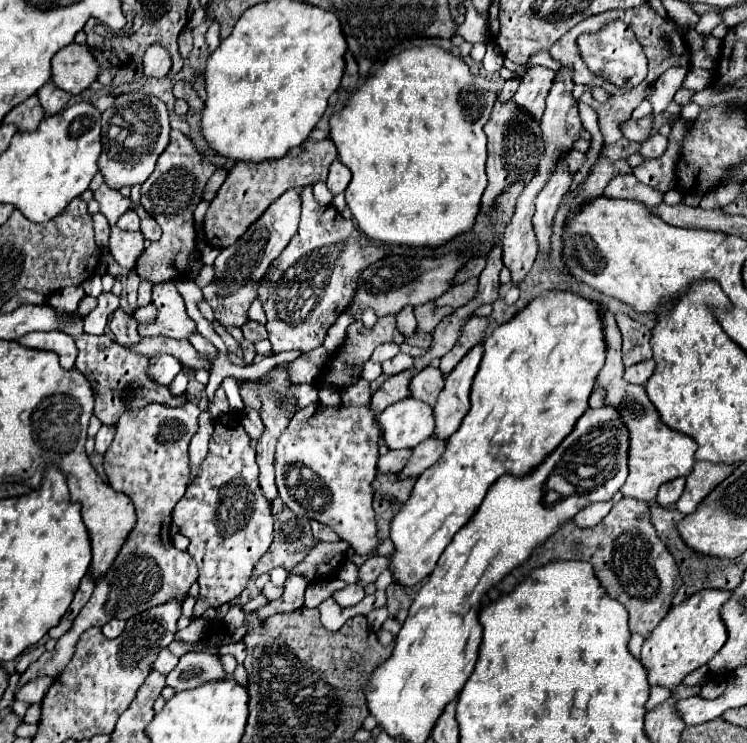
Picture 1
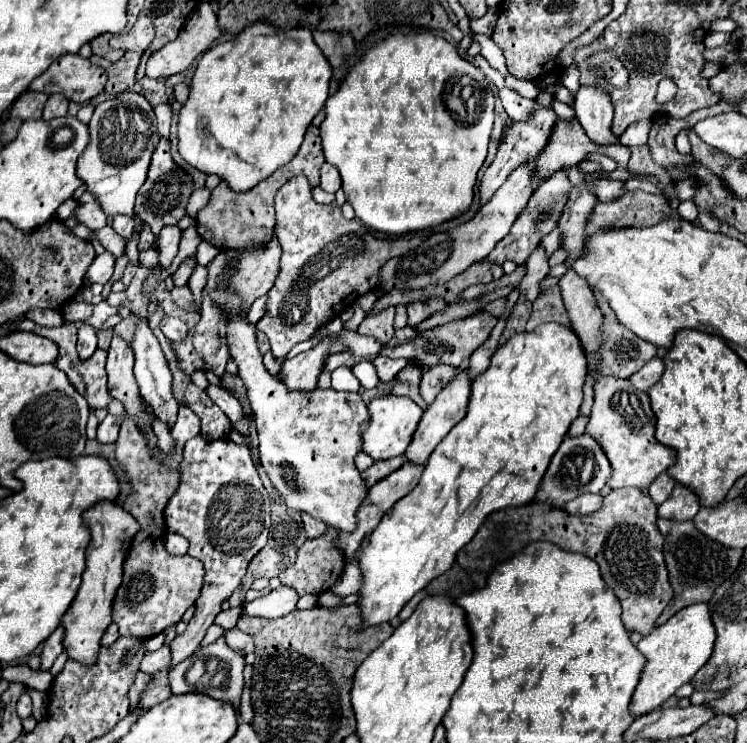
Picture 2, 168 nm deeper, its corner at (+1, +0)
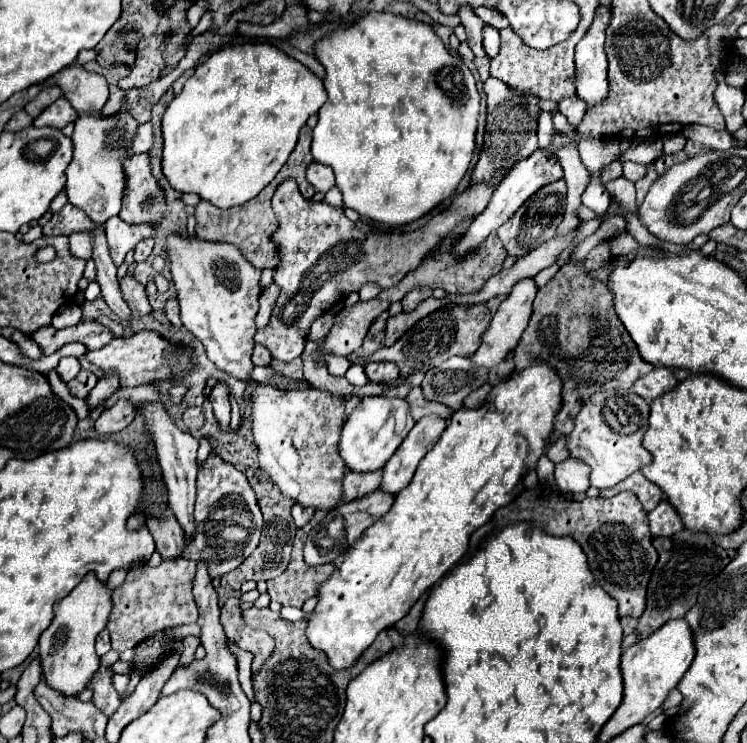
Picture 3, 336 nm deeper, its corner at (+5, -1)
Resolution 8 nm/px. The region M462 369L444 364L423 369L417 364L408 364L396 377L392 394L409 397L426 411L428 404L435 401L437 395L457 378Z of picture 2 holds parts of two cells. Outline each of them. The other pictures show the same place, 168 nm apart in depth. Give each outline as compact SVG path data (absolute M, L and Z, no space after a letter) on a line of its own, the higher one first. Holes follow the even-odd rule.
M408 364L402 372L399 372L392 388L392 394L405 396L412 399L420 409L426 411L428 404L424 402L420 394L420 381L423 368L417 364Z
M439 364L436 367L423 369L420 381L421 398L426 404L433 403L444 387L457 378L463 367L453 367Z

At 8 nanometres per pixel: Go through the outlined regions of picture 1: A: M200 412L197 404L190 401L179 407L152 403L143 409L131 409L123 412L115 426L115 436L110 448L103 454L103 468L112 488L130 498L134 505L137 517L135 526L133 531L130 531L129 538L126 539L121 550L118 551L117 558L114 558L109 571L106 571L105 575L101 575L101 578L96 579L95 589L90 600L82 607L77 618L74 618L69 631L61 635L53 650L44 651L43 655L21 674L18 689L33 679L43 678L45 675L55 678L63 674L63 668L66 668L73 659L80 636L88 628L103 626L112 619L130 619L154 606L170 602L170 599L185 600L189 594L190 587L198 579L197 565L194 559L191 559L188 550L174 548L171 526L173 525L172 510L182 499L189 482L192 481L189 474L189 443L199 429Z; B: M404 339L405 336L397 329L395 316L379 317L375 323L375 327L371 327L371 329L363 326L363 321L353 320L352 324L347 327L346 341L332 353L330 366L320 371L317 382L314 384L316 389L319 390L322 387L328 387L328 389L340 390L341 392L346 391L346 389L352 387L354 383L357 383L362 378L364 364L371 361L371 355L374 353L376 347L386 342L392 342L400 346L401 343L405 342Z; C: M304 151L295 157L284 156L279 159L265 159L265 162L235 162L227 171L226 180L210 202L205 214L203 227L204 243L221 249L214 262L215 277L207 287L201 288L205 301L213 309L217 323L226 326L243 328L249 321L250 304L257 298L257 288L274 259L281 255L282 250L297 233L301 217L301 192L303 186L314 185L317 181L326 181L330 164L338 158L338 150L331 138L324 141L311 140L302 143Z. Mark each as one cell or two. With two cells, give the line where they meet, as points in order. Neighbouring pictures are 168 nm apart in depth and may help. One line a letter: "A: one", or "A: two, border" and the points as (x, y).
A: one
B: one
C: two, border (302, 186), (297, 185), (286, 189), (236, 240), (221, 249)

